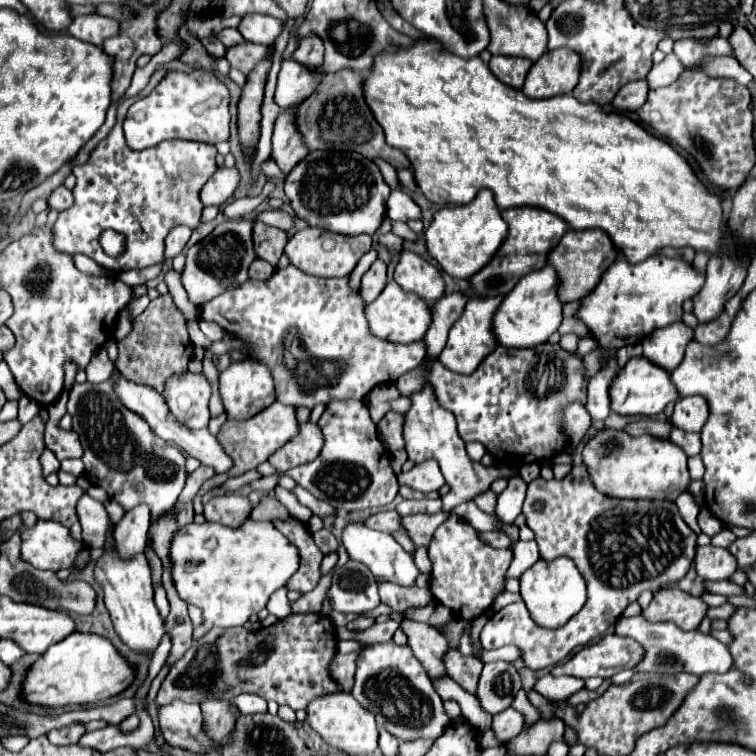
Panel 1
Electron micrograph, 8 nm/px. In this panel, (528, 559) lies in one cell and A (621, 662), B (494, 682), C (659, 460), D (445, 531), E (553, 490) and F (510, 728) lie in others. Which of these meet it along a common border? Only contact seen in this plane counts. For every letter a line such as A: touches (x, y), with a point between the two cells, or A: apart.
A: apart
B: apart
C: apart
D: touches (508, 566)
E: touches (538, 547)
F: apart

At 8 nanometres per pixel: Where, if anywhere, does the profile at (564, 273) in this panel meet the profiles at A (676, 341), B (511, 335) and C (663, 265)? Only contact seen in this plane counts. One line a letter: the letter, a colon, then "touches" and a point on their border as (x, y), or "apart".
A: apart
B: touches (557, 282)
C: touches (600, 278)

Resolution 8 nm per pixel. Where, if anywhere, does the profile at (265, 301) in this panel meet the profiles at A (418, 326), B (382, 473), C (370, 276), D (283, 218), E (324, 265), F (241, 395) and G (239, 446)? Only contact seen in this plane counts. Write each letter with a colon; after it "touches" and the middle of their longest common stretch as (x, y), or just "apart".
A: touches (382, 338)
B: touches (345, 399)
C: touches (361, 298)
D: apart
E: touches (316, 275)
F: touches (270, 373)
G: touches (285, 403)

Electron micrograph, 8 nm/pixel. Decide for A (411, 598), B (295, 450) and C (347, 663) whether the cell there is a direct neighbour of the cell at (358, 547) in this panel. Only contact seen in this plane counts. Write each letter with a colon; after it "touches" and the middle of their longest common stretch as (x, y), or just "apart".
A: touches (395, 583)
B: apart
C: apart

